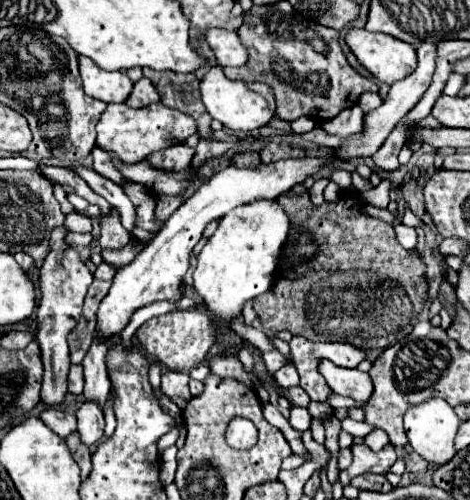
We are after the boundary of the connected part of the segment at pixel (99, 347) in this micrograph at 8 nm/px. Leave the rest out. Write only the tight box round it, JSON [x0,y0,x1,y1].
[81,339,113,411]

